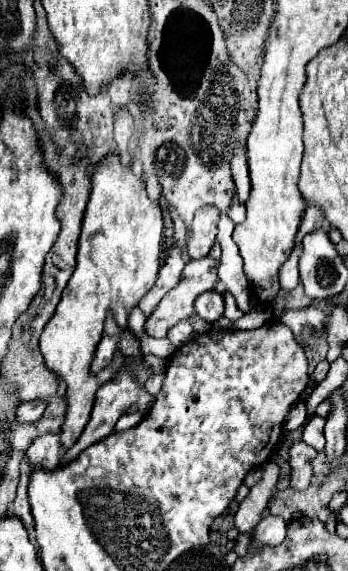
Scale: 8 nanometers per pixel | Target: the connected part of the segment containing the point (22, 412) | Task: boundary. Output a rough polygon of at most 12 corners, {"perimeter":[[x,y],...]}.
{"perimeter":[[23,401],[17,409],[21,423],[41,419],[45,401]]}

